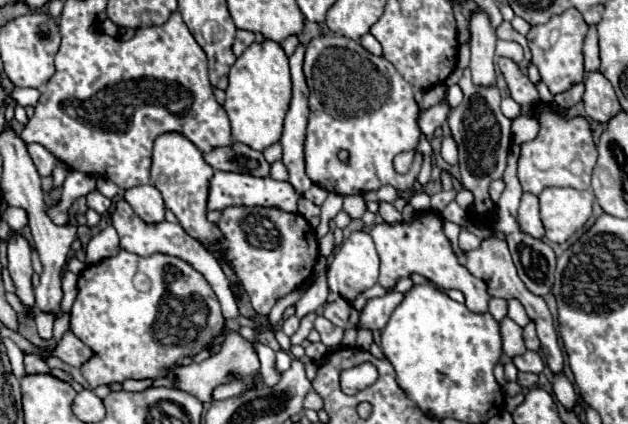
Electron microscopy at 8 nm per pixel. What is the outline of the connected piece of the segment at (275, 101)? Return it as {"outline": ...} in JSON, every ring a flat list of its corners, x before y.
{"outline":[[275,41,253,43,247,51,235,61,229,73,225,111,231,119,233,139,249,145,251,149,265,151,269,145,281,139,283,119,291,101,291,77,287,55,281,45]]}

